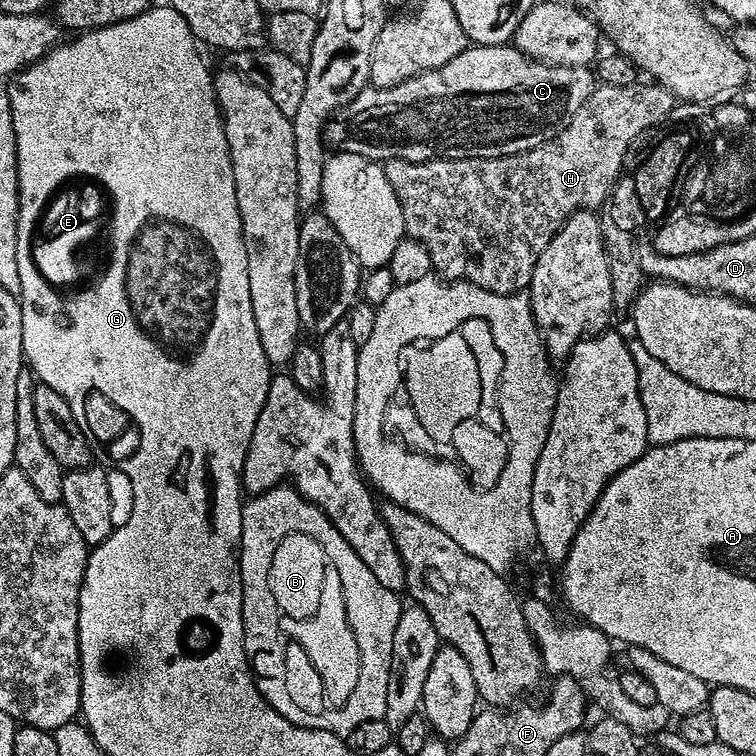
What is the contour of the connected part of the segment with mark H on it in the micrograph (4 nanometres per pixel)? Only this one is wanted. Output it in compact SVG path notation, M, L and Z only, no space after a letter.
M637 82L630 86L610 86L600 84L586 98L586 102L570 118L570 122L554 138L550 138L544 144L534 146L525 152L519 152L513 156L499 156L498 158L486 158L485 160L427 160L426 162L408 162L406 160L385 160L383 161L386 178L390 178L390 186L394 186L394 194L398 194L398 202L402 206L402 218L404 219L404 230L407 239L422 242L426 250L430 250L430 262L435 275L446 280L468 280L471 284L482 286L491 292L497 292L503 296L511 296L513 292L524 292L528 283L532 280L534 266L546 250L550 238L568 219L581 210L596 210L608 200L608 195L612 192L612 187L616 184L616 179L620 176L620 171L624 168L624 159L628 156L628 151L645 135L644 132L651 124L663 125L672 115L673 108L678 101L671 92L665 90L663 84L655 82Z

